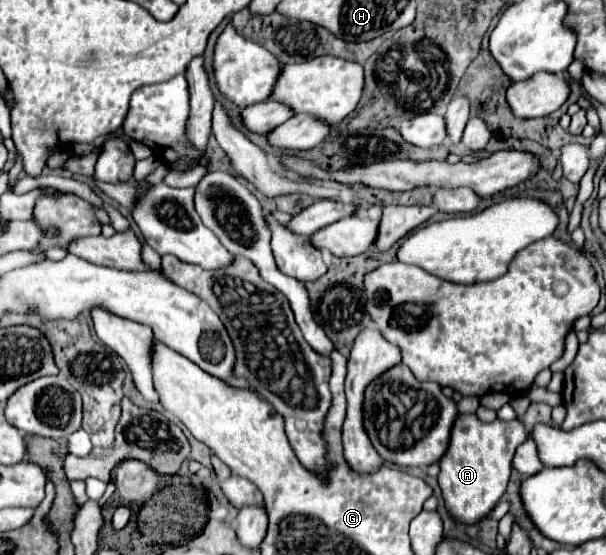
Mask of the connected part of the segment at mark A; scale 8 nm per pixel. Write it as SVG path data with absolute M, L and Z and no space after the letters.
M457 415L451 429L449 449L445 451L445 457L441 457L439 461L439 487L443 491L447 509L453 513L457 521L475 523L495 507L495 503L505 493L515 449L525 439L527 431L517 419L495 419L491 423L485 423L477 415Z

